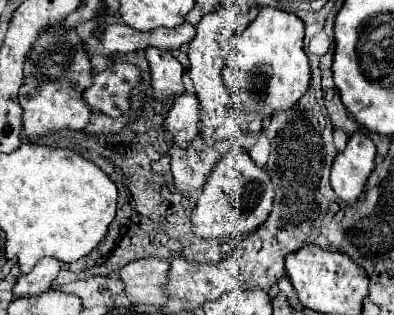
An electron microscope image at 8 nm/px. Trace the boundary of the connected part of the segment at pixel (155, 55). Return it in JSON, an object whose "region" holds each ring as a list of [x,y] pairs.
{"region":[[[147,47],[145,49],[149,67],[151,67],[151,85],[153,85],[153,97],[157,101],[173,99],[179,93],[185,91],[183,87],[183,67],[181,63],[167,51]]]}

